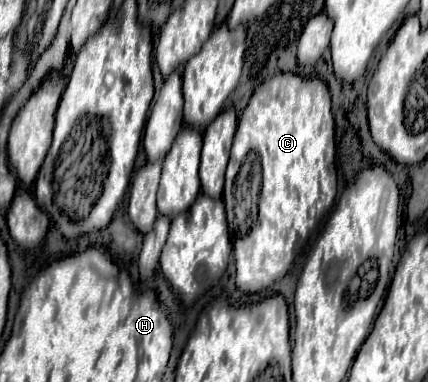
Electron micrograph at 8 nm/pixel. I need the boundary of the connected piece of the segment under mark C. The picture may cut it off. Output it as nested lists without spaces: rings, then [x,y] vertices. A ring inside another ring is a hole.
[[[276,75],[268,81],[264,81],[252,95],[248,107],[244,109],[238,131],[236,131],[230,161],[236,167],[236,163],[244,163],[246,155],[250,151],[258,151],[262,159],[262,191],[258,201],[258,221],[252,225],[252,231],[234,241],[234,259],[236,259],[236,287],[242,293],[258,293],[270,285],[274,285],[278,279],[286,277],[290,267],[294,265],[294,259],[298,257],[300,249],[308,243],[320,221],[330,213],[338,181],[336,181],[335,162],[335,123],[332,114],[332,105],[328,87],[322,79],[302,79],[298,75]]]

